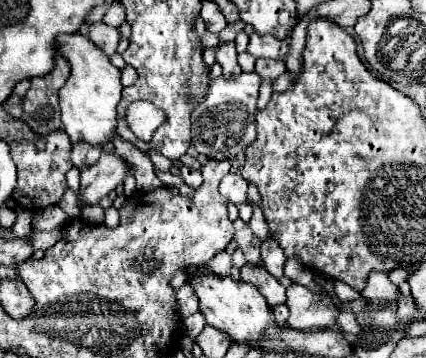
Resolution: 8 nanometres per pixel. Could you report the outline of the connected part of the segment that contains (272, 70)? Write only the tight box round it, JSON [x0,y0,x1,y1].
[255,60,285,80]

